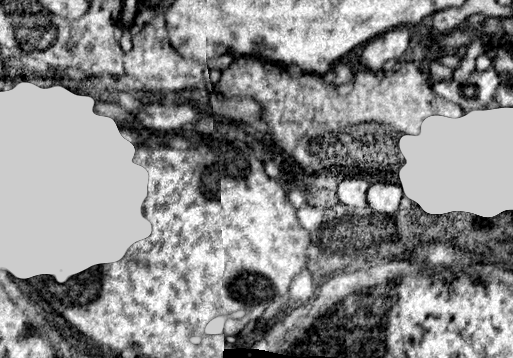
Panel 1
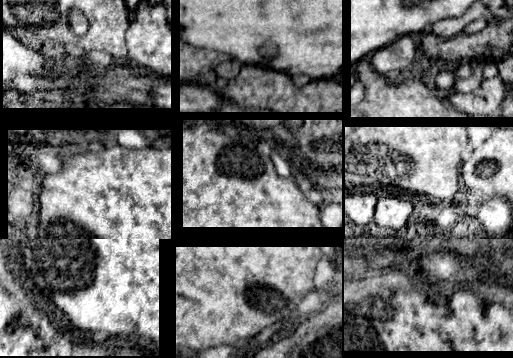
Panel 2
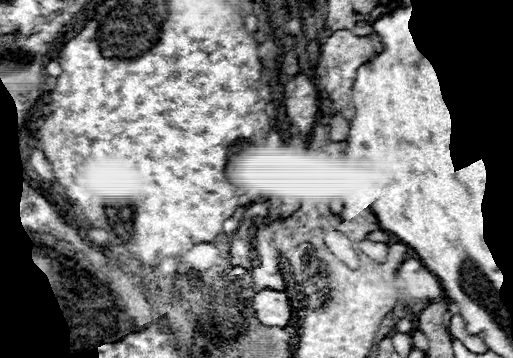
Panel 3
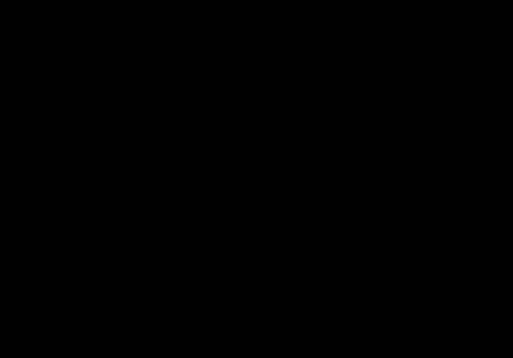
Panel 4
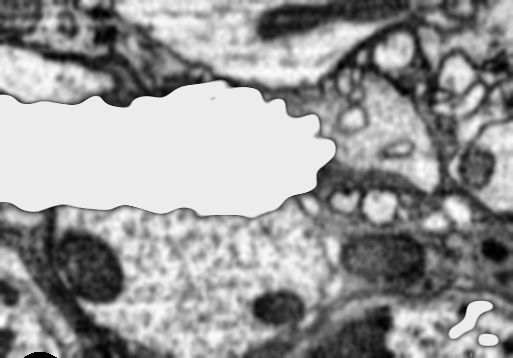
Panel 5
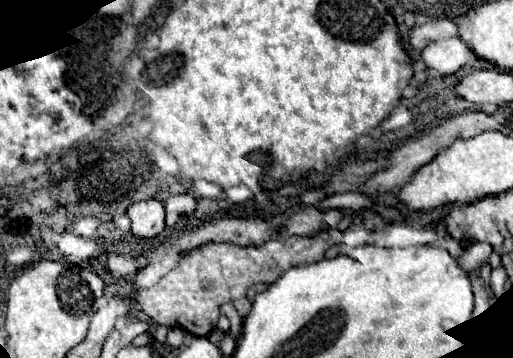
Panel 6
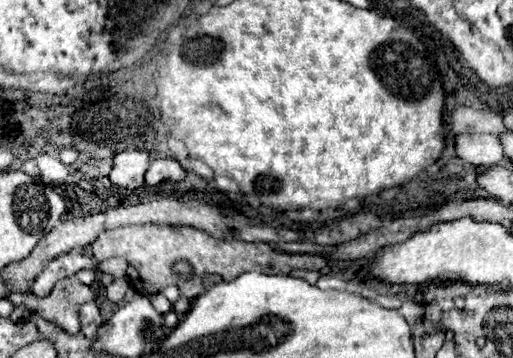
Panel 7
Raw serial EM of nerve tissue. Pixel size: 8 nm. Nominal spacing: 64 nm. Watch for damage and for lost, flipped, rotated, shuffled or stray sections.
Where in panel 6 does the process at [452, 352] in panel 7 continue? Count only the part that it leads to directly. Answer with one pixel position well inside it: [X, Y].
[498, 276]

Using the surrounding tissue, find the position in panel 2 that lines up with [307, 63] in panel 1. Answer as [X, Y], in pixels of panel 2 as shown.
[314, 70]

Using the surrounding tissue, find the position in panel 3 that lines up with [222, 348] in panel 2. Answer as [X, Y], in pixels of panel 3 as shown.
[52, 168]

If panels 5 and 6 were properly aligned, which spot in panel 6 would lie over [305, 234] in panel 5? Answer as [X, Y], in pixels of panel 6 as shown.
[198, 158]

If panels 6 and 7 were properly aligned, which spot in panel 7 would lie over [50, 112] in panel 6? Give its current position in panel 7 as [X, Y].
[84, 36]

